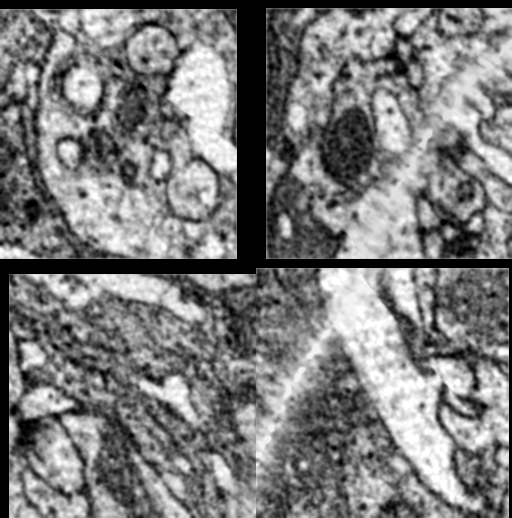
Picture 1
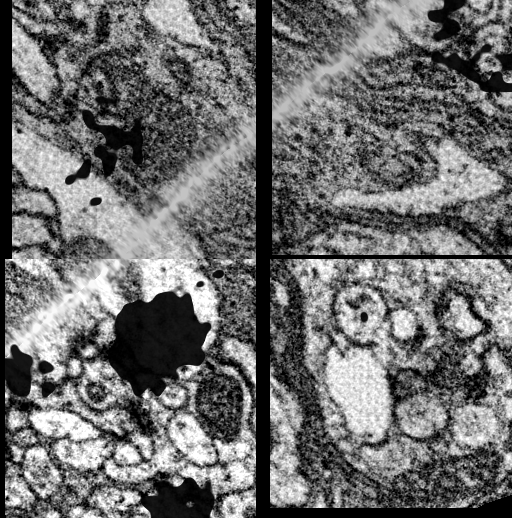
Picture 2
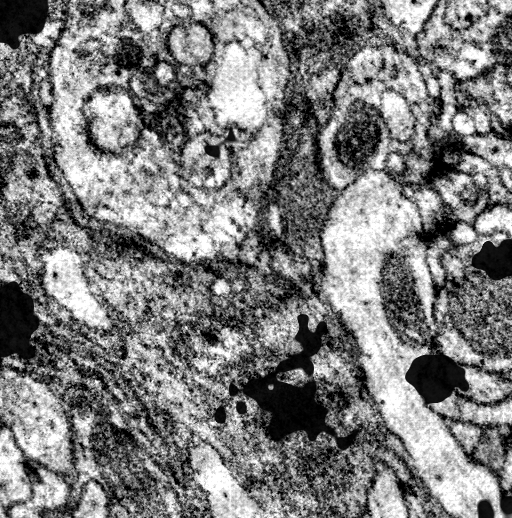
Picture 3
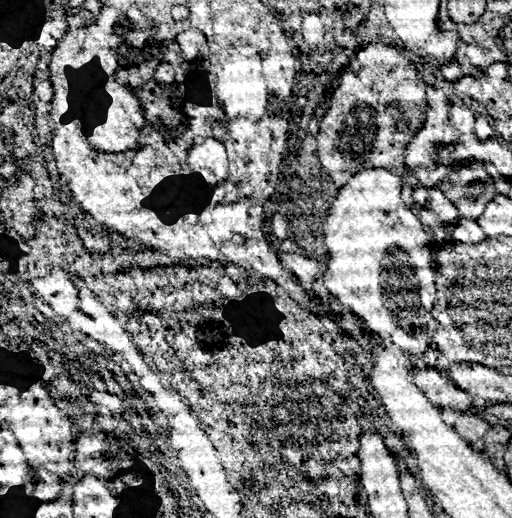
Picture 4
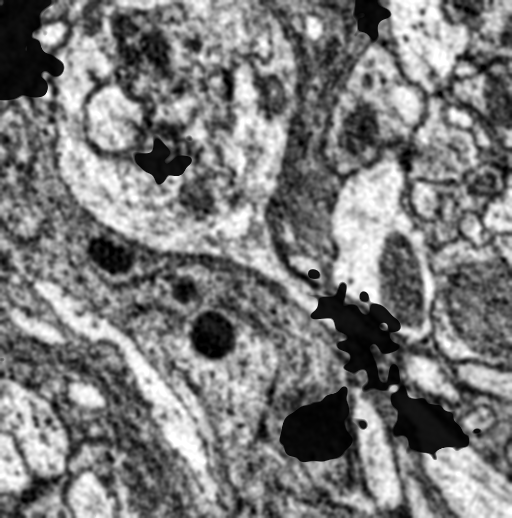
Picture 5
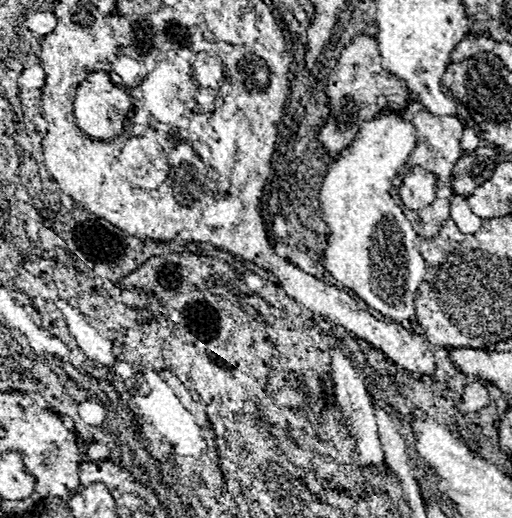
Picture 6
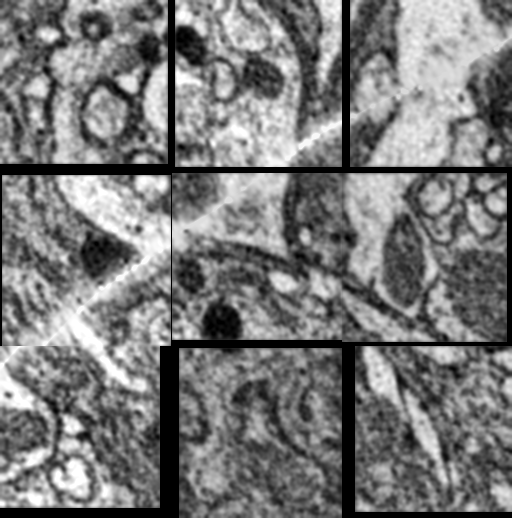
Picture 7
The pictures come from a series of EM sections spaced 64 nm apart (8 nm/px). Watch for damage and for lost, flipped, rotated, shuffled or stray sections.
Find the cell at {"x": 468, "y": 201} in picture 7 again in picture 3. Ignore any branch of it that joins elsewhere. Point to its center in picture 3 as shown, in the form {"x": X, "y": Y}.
{"x": 461, "y": 233}

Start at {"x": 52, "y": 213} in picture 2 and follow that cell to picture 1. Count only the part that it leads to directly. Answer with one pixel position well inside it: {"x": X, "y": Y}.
{"x": 473, "y": 436}

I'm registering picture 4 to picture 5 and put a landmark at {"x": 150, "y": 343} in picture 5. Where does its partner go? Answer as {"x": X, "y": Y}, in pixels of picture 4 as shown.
{"x": 150, "y": 343}

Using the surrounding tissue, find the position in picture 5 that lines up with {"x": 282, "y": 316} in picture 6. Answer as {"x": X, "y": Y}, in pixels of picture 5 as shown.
{"x": 296, "y": 329}

